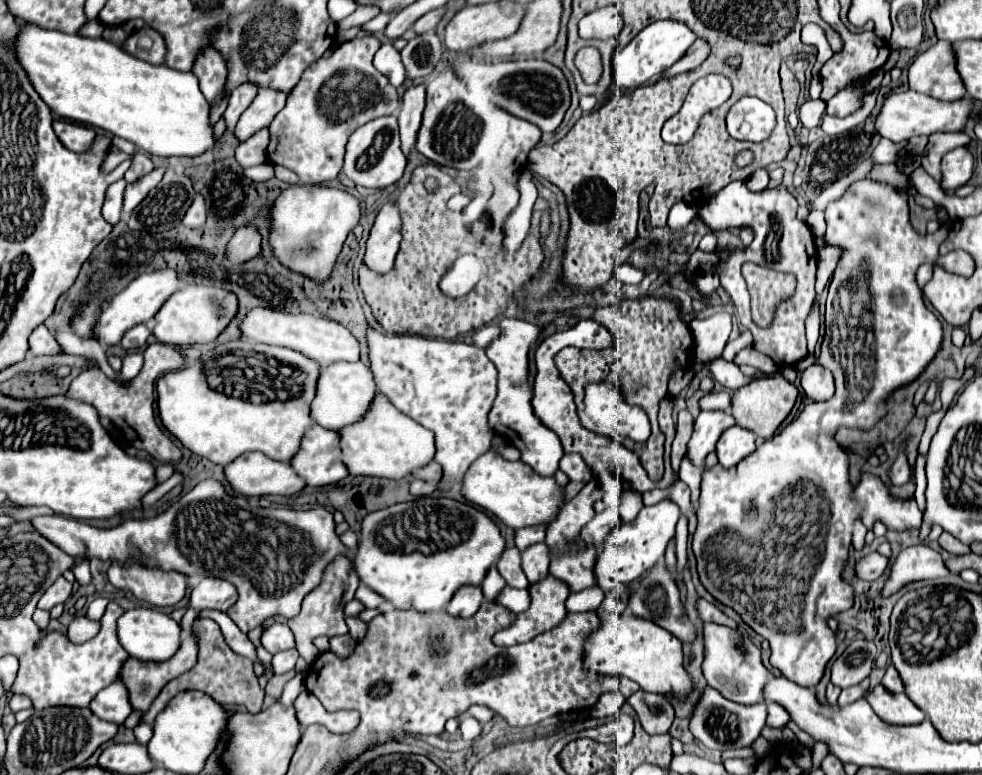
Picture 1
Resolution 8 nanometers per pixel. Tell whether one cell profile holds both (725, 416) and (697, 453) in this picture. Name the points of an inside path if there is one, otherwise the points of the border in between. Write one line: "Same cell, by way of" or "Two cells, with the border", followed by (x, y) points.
Same cell, by way of (714, 432)

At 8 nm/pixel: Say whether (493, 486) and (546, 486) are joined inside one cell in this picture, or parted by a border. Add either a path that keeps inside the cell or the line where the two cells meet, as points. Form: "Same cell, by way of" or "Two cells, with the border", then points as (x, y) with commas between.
Same cell, by way of (519, 488)

